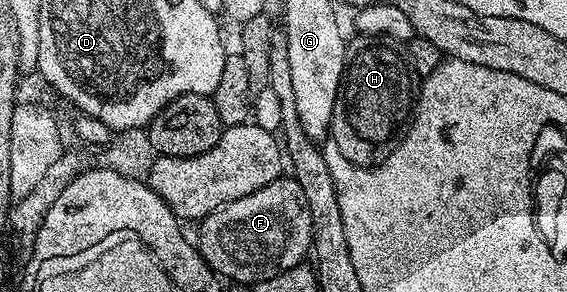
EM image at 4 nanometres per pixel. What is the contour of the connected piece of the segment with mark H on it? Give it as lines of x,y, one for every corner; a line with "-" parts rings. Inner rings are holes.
357,34
345,45
345,73
335,98
329,136
343,158
360,168
382,164
398,148
411,124
419,100
419,77
410,57
396,43
379,36

